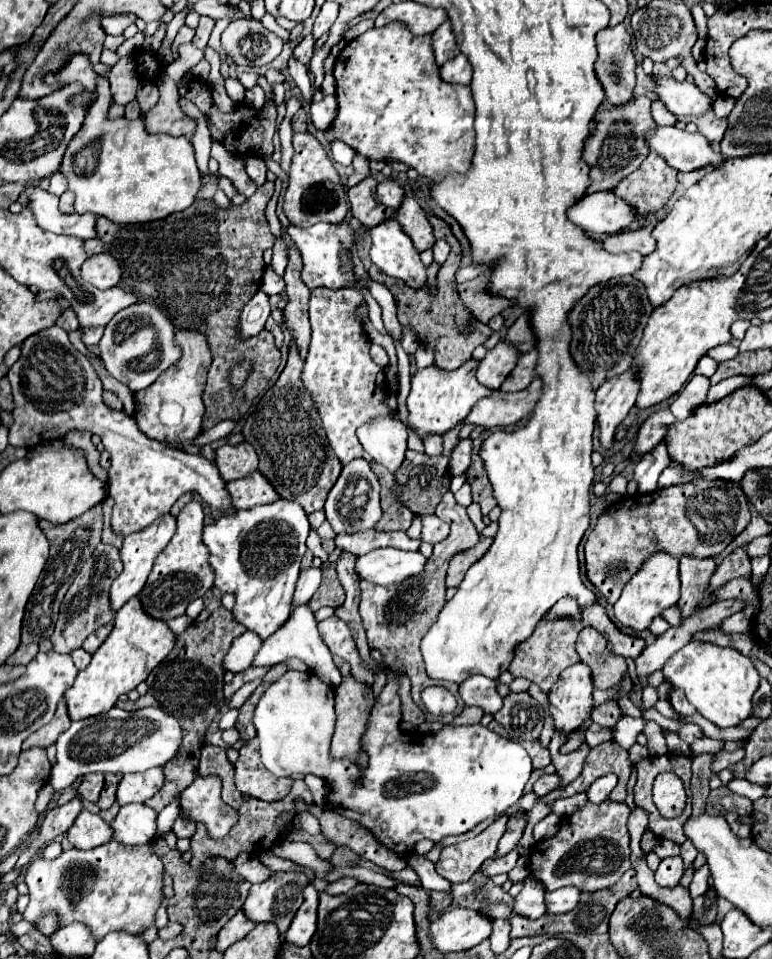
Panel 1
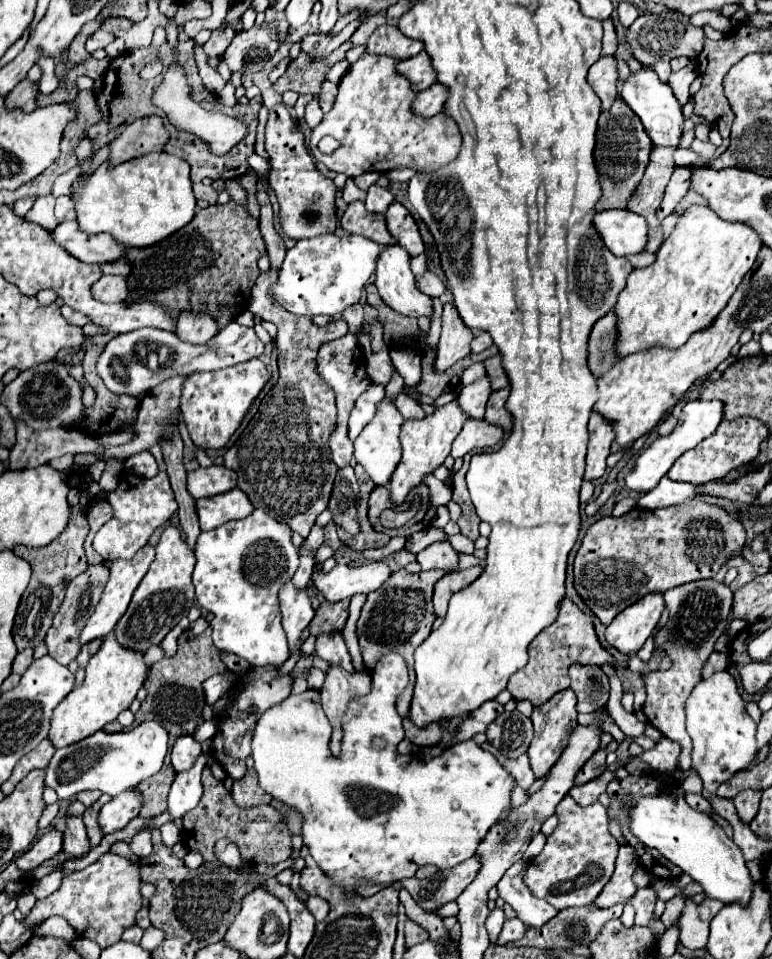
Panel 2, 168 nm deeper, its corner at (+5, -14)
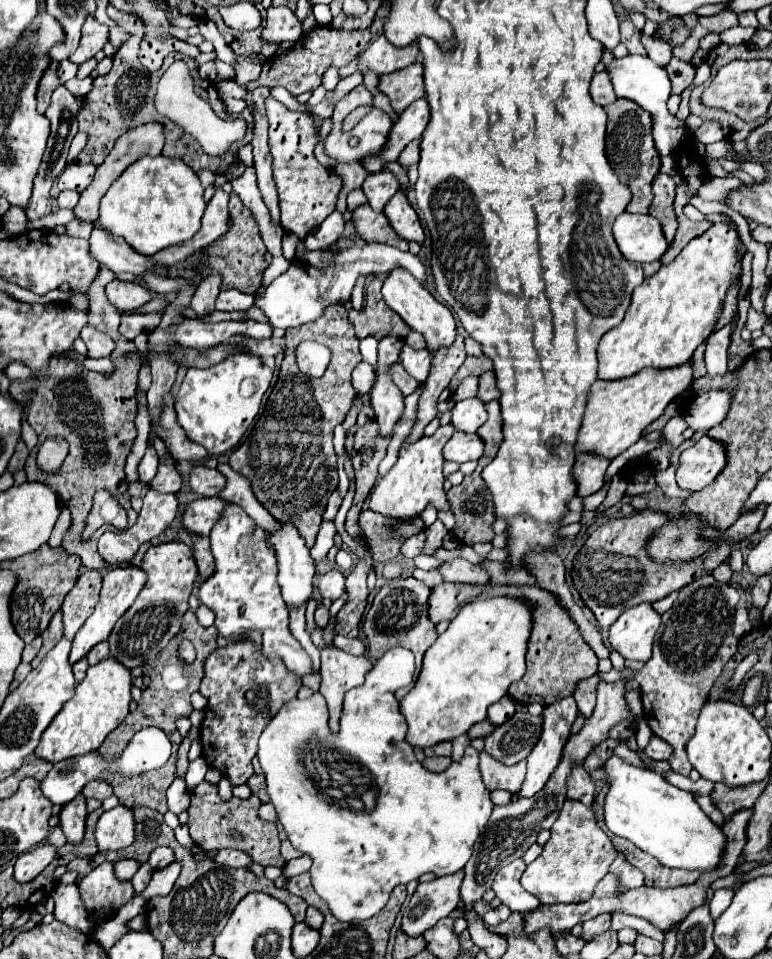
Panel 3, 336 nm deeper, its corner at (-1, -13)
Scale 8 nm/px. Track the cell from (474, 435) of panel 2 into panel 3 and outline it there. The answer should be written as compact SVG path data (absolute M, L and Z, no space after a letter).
M456 432L444 446L444 458L458 464L468 462L468 460L478 460L482 454L484 454L484 446L478 434Z

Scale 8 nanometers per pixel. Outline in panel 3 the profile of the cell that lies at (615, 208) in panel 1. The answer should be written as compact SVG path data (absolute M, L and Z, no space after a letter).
M620 214L612 226L612 234L620 252L630 262L644 264L660 260L668 248L660 222L648 214Z

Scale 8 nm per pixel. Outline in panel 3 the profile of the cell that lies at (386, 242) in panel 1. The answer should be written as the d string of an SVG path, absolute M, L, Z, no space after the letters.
M392 270L388 274L388 278L384 280L384 286L382 286L382 296L384 296L384 302L396 312L402 316L402 320L416 332L424 334L426 338L426 346L430 350L438 350L440 346L450 346L454 342L454 336L456 336L456 320L450 312L448 306L444 306L442 302L438 302L408 270Z

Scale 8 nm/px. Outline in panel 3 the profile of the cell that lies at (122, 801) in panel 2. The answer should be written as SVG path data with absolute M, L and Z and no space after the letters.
M126 806L106 810L96 824L96 842L100 850L120 850L134 842L134 814Z

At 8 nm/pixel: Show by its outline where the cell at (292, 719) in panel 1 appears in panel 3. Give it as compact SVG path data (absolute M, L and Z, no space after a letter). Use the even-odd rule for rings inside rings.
M394 648L388 650L376 664L374 668L366 674L366 682L360 688L352 688L346 698L344 698L344 710L342 710L342 720L340 720L340 734L332 734L328 728L328 708L326 708L326 700L322 698L320 692L314 692L310 698L306 700L298 700L292 698L290 702L286 702L280 712L268 722L268 726L264 728L262 736L260 736L260 746L258 746L258 760L260 766L264 770L266 776L266 786L268 786L268 796L270 802L274 804L276 812L278 812L278 820L284 826L288 840L294 844L294 848L298 848L302 854L308 854L312 858L312 886L318 892L320 898L326 900L326 904L330 906L332 914L342 920L342 922L360 922L360 920L368 920L374 914L378 914L384 904L388 902L390 892L398 886L398 884L408 884L410 880L418 880L422 874L426 872L434 872L436 876L448 876L454 874L458 870L462 870L466 866L466 862L470 860L472 852L474 852L474 844L478 840L480 830L486 826L486 822L490 820L490 814L494 810L494 802L490 798L490 790L484 786L482 782L482 774L478 770L478 750L474 746L468 746L462 760L460 762L452 762L444 772L436 774L436 772L428 772L414 756L412 746L406 742L406 720L400 712L400 704L394 698L394 692L402 686L408 686L414 678L414 654L410 654L410 650L406 648ZM368 790L376 790L376 802L374 804L364 804L362 796Z

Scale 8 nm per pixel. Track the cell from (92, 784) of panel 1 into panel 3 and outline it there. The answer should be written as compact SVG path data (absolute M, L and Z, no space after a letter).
M96 780L96 782L90 782L84 786L82 794L86 798L96 798L96 800L106 800L108 796L112 796L112 788L110 784L106 784L104 780Z

